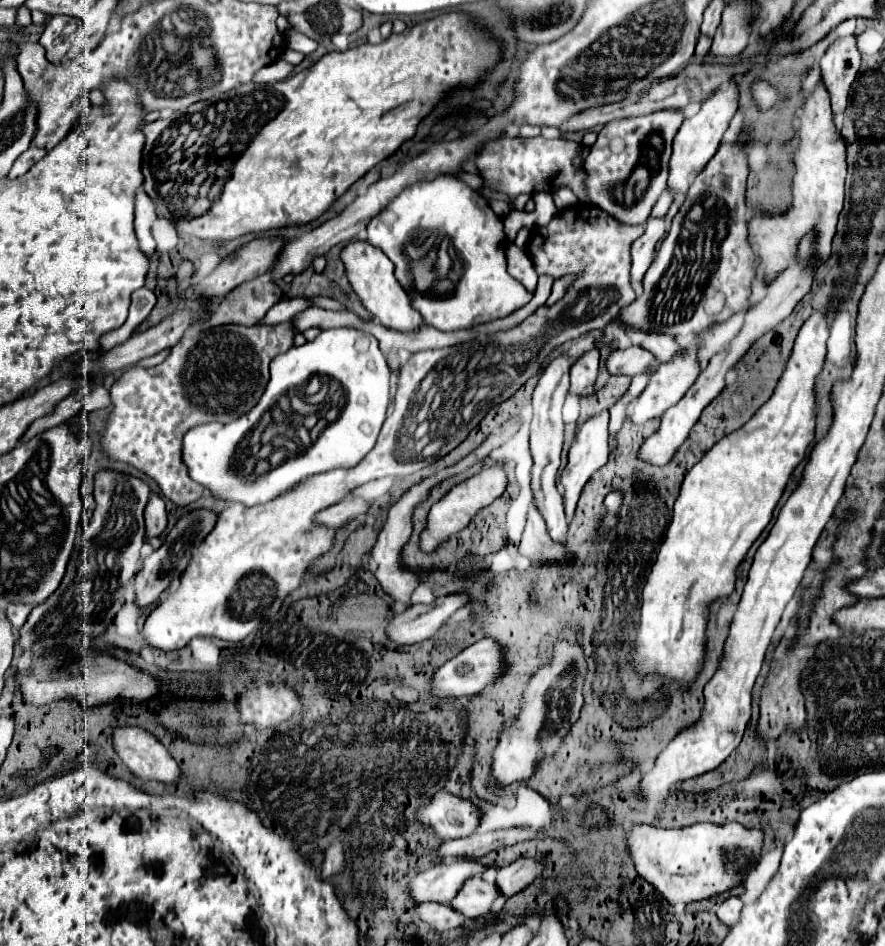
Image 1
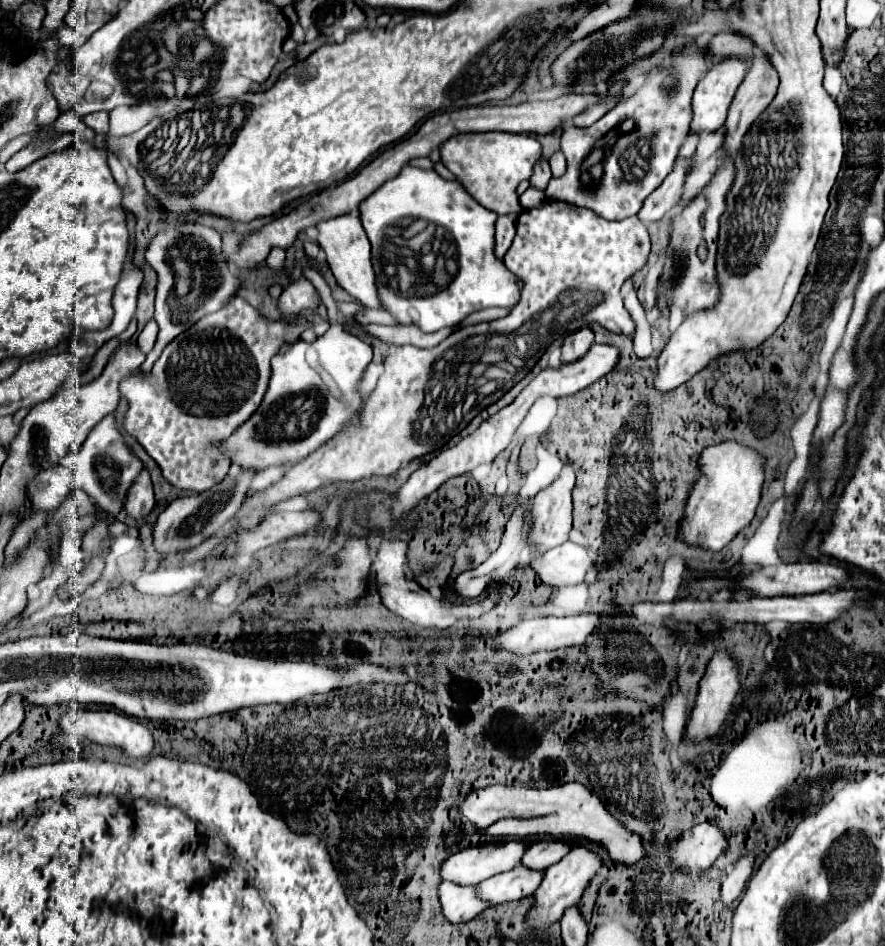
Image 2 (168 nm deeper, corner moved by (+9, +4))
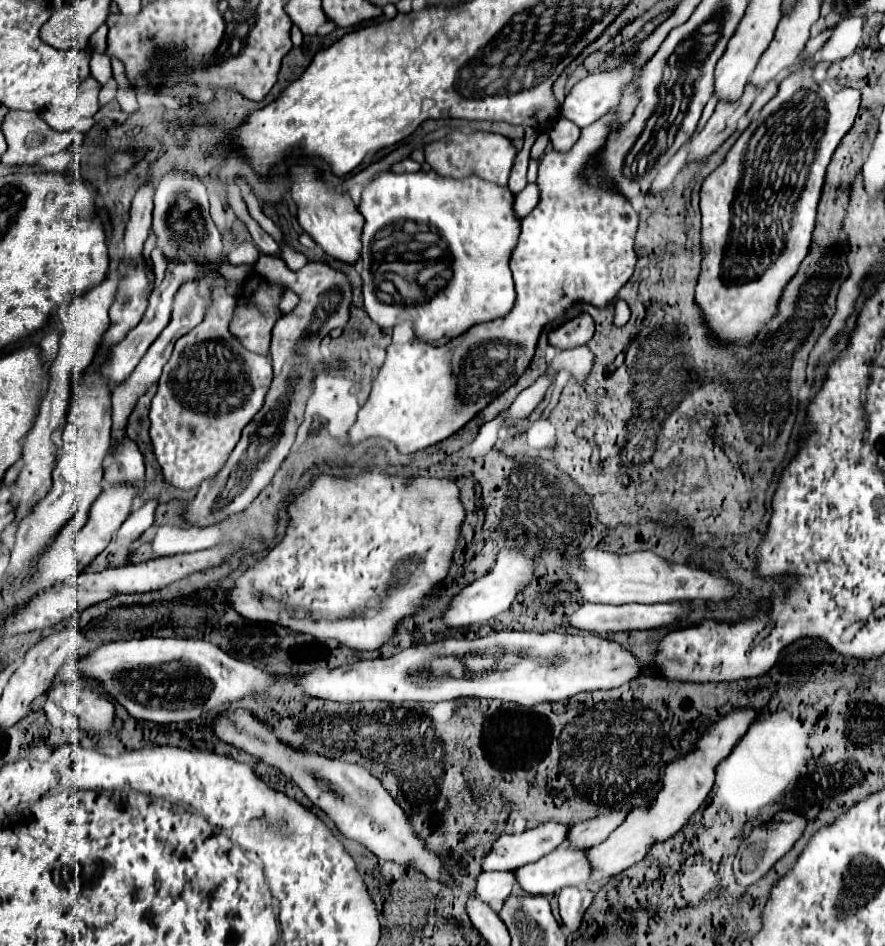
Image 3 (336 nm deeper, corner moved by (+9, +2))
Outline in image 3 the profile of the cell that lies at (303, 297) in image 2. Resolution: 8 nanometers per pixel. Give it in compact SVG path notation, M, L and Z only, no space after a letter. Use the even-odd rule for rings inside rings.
M261 255L257 265L257 273L269 281L281 283L287 289L299 295L299 305L283 315L273 327L271 339L271 361L273 361L273 381L265 395L265 403L259 413L247 423L241 433L239 443L231 451L227 463L221 471L207 481L201 483L197 497L189 503L185 511L185 519L197 527L209 527L231 513L243 511L251 505L251 501L267 487L285 461L293 441L297 427L303 421L303 411L309 395L313 393L313 383L317 377L317 365L323 361L319 351L321 339L335 327L341 327L349 321L349 305L351 305L351 283L345 273L333 269L321 261L309 261L303 269L291 271L281 257Z

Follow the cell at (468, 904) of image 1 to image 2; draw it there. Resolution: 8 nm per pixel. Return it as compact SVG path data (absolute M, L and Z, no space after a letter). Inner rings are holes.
M517 865L515 869L507 873L499 873L481 881L479 885L475 885L475 893L481 901L491 903L491 905L523 899L539 887L541 875L543 871L531 871Z

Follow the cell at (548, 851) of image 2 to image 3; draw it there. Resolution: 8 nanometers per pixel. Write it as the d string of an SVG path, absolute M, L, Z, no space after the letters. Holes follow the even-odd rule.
M607 811L603 815L597 815L593 819L577 823L571 827L567 841L569 841L569 845L589 849L589 847L601 843L603 839L607 839L609 833L615 831L625 821L627 815L629 815L629 811Z

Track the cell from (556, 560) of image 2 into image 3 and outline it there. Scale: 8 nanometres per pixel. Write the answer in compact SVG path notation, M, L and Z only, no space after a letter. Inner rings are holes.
M587 549L573 559L561 561L561 567L567 571L567 575L573 581L577 581L583 599L589 603L611 603L611 605L673 603L673 601L685 601L685 599L721 601L721 599L727 599L727 597L739 593L725 579L713 577L711 573L707 573L703 569L669 563L669 561L661 559L659 555L655 555L653 551L617 555L617 553Z

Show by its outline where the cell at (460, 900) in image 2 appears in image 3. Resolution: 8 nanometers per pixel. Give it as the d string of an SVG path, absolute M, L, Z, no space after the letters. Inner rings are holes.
M515 869L511 871L485 871L477 879L475 893L493 907L493 911L499 911L503 901L511 895L513 887L517 885Z

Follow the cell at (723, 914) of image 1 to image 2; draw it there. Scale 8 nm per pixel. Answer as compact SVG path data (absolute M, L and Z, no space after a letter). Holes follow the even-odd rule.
M745 855L745 857L741 857L741 859L733 865L733 869L727 873L725 881L721 883L721 901L723 901L725 905L733 903L733 901L743 893L745 883L747 883L747 879L751 877L753 861L755 861L753 855Z

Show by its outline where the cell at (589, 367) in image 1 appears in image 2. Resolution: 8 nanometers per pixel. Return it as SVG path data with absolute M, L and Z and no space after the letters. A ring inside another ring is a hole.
M579 329L571 335L565 337L563 341L563 355L561 355L561 361L565 365L569 365L571 361L579 361L593 345L593 331L591 329Z

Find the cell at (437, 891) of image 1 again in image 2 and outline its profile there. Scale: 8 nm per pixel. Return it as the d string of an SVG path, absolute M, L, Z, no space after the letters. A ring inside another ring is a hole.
M499 841L485 843L481 847L469 847L445 859L439 867L439 877L441 881L451 881L461 887L477 885L487 877L519 865L523 849L527 849L527 845L519 841Z

